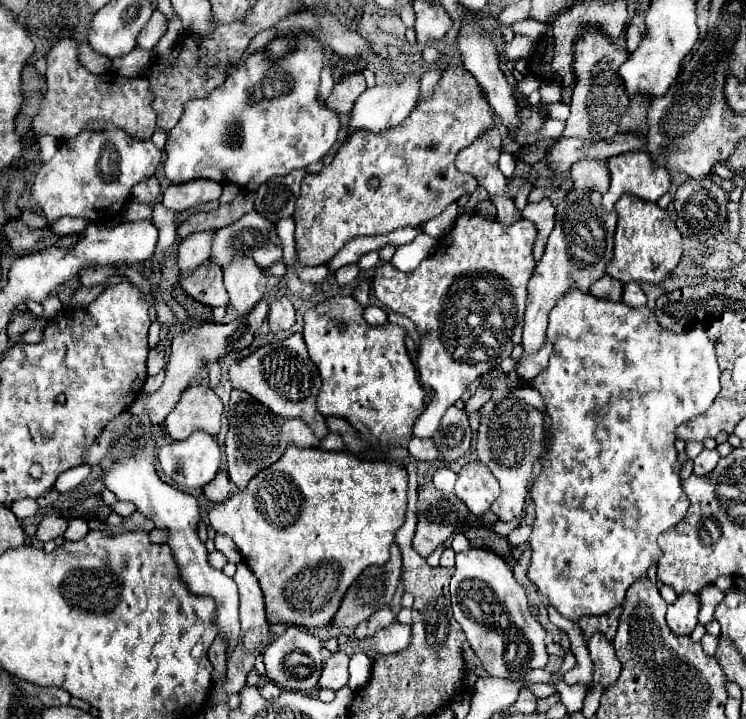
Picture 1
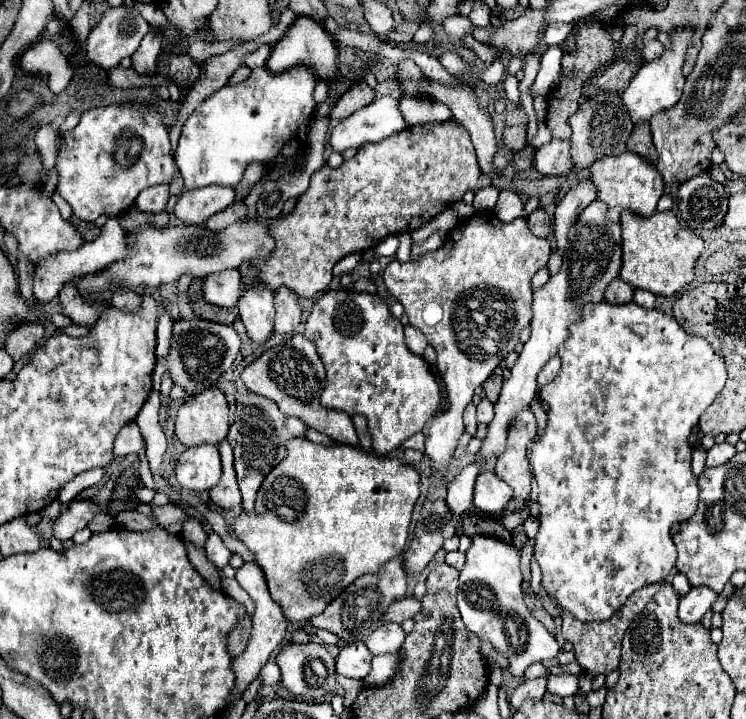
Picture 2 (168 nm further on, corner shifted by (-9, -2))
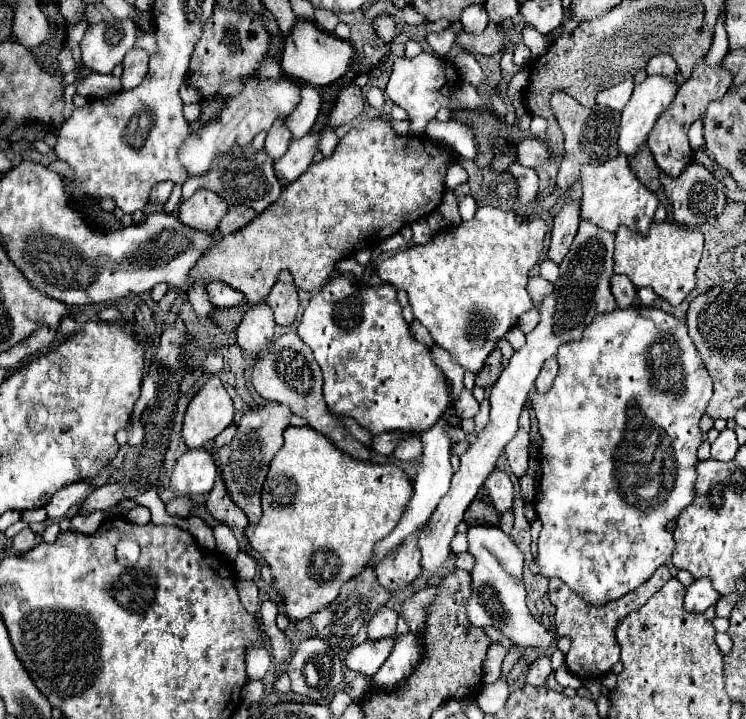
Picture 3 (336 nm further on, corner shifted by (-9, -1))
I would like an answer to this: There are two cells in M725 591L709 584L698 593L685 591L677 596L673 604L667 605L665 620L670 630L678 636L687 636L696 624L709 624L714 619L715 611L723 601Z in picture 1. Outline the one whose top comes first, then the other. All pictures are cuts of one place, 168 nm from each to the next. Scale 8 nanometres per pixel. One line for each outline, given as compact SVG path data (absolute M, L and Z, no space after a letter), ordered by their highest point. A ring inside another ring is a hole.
M709 584L697 593L700 601L698 620L700 625L706 626L714 619L715 611L720 602L723 601L725 591L717 586Z
M685 591L673 604L667 605L665 620L670 630L678 636L687 636L699 624L700 601L697 593Z

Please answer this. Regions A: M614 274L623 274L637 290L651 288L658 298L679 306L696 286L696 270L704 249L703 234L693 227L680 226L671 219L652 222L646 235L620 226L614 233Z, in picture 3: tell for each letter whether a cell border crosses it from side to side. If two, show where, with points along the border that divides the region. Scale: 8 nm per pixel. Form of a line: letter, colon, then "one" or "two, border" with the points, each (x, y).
A: one

